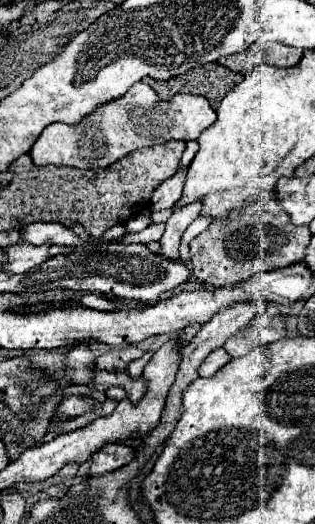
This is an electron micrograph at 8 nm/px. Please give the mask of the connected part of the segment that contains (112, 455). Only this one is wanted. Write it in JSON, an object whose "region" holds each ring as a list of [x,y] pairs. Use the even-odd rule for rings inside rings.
{"region":[[[110,443],[104,445],[100,451],[96,451],[90,459],[90,475],[100,477],[110,471],[122,469],[124,465],[132,463],[136,459],[136,451],[122,443]]]}

